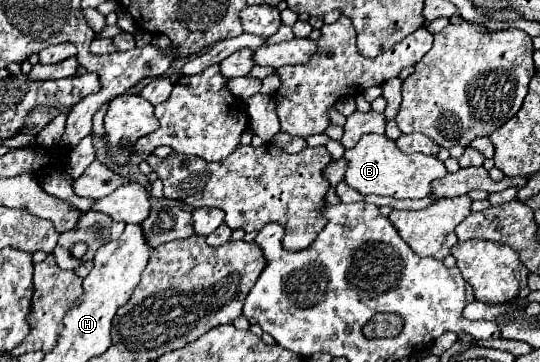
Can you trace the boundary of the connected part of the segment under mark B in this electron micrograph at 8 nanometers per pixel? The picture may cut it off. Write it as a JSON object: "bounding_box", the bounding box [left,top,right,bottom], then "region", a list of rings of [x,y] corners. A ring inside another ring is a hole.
{"bounding_box":[343,135,447,199],"region":[[[363,135],[359,143],[345,151],[343,159],[347,161],[345,171],[345,183],[359,191],[361,195],[389,195],[397,199],[421,199],[431,193],[431,181],[447,175],[447,169],[443,161],[437,157],[421,155],[421,153],[403,153],[395,145],[395,141],[389,141],[385,135]]]}

